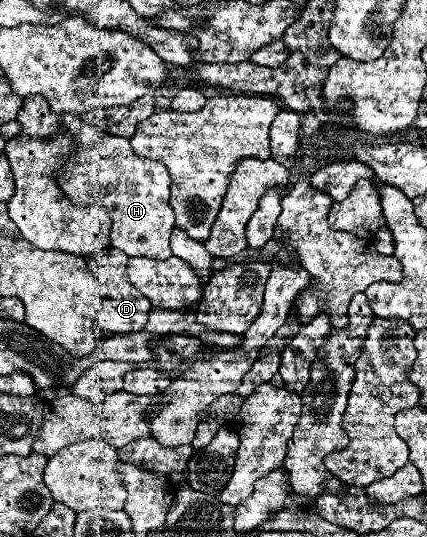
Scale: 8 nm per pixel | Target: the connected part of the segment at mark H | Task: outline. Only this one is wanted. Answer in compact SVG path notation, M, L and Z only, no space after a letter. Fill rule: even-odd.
M39 94L23 98L23 108L17 112L17 120L23 126L21 134L31 138L51 138L59 134L61 124L73 134L77 140L77 152L61 168L59 186L75 204L99 202L109 210L113 220L109 238L111 246L123 250L127 256L147 256L159 260L167 260L171 256L169 236L175 226L175 216L173 208L169 206L171 180L163 164L135 156L127 138L103 134L97 126L83 122L79 116L51 112ZM99 190L109 190L111 194L107 194L103 200L95 200L91 194Z

